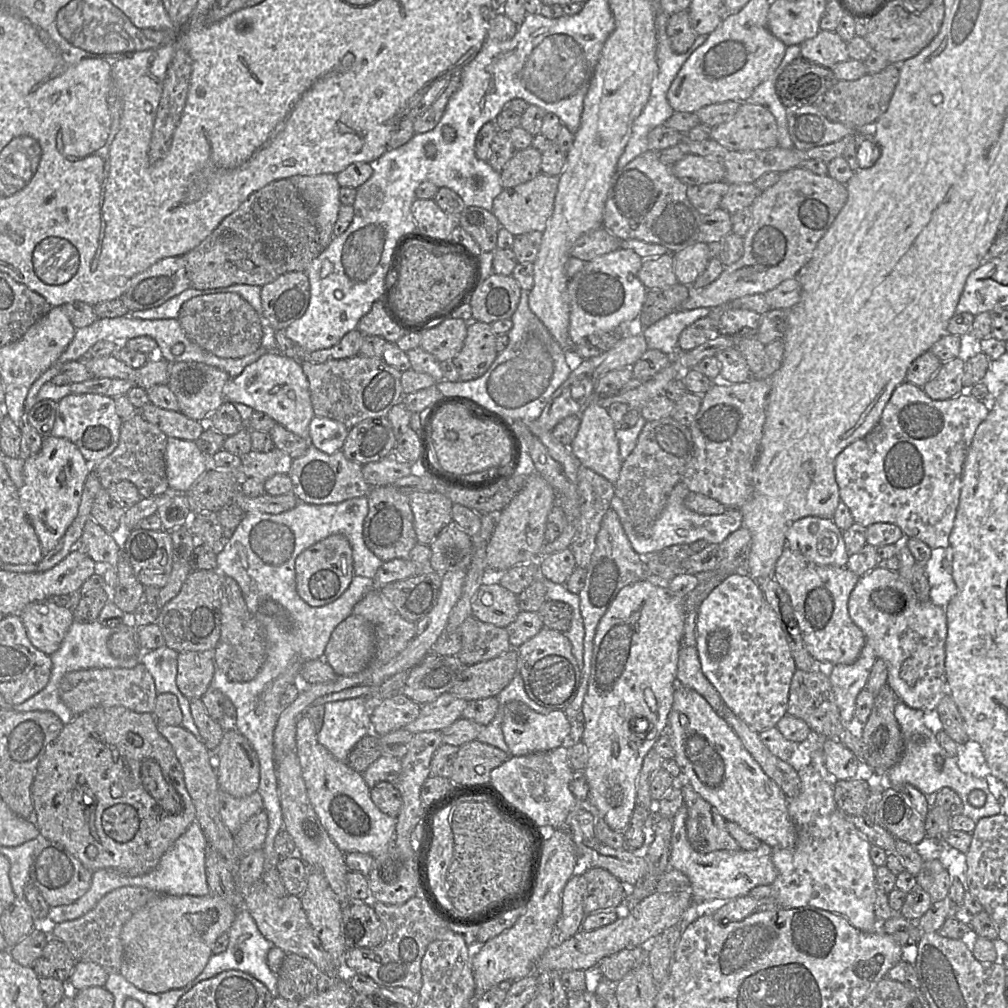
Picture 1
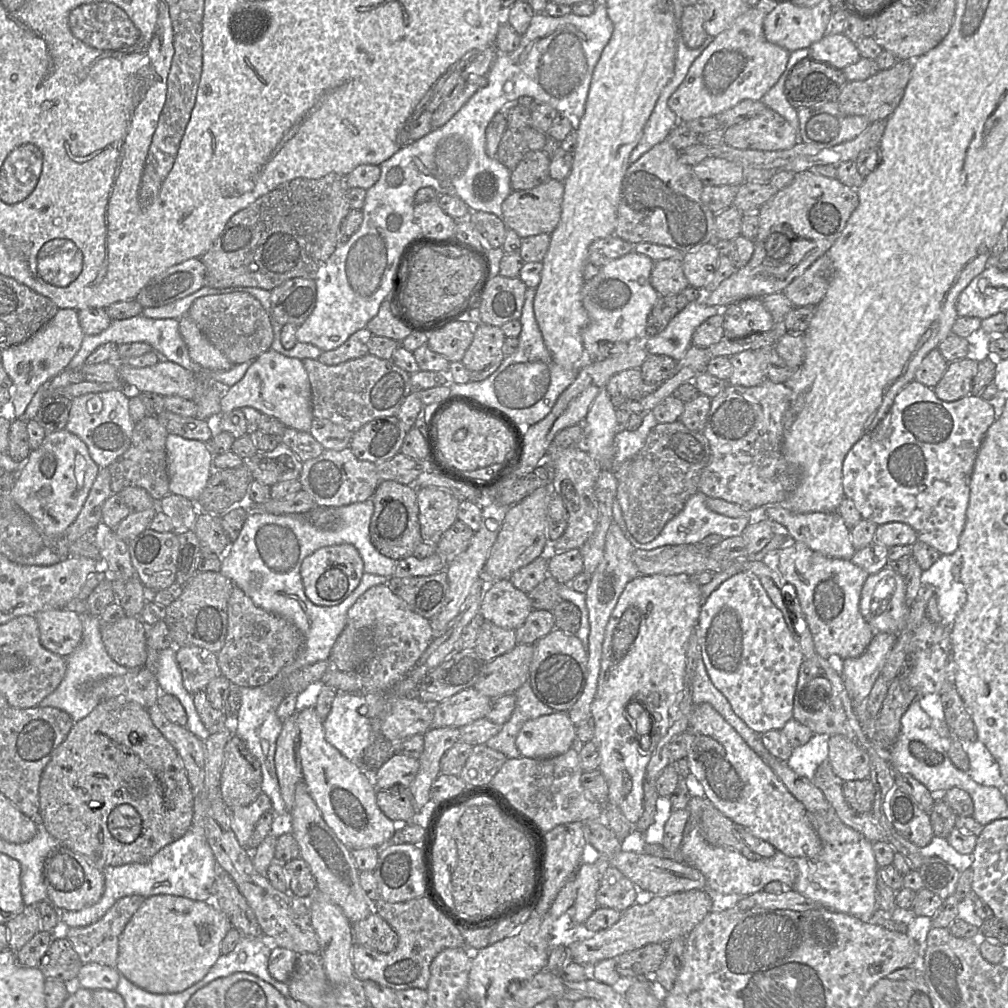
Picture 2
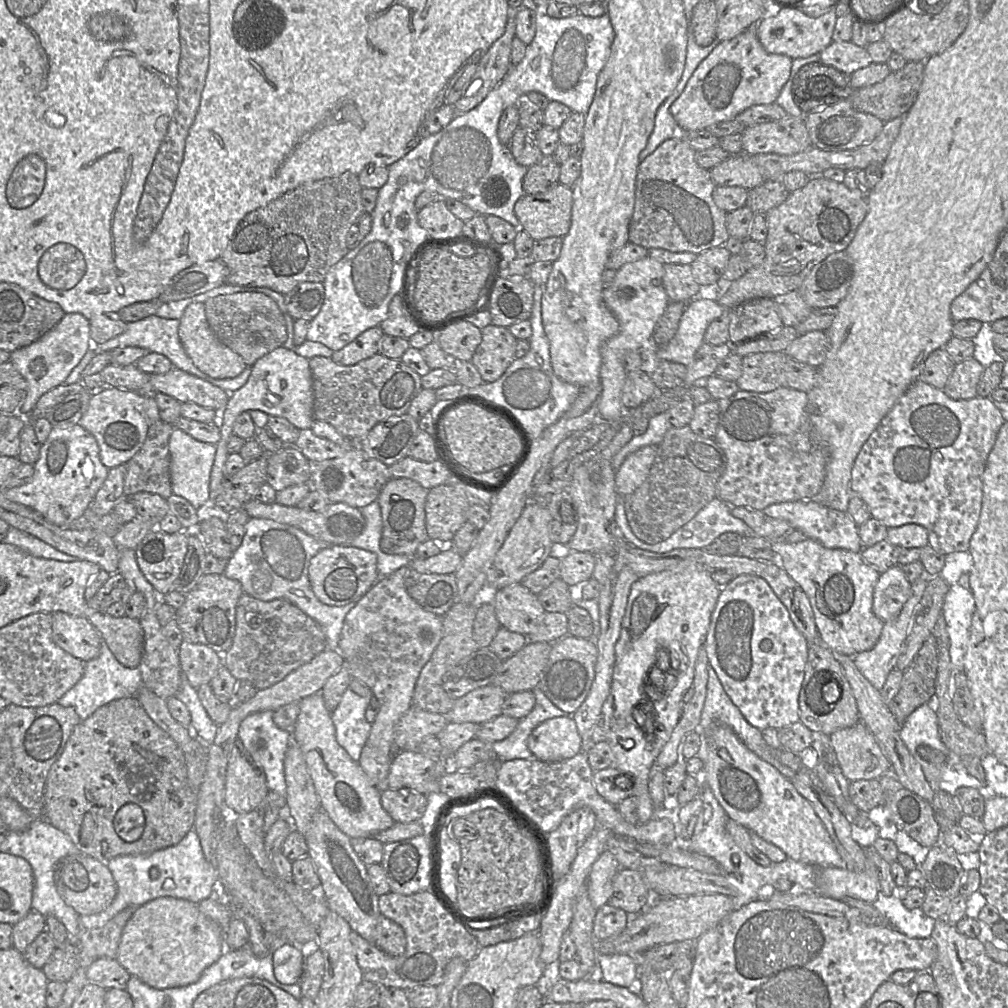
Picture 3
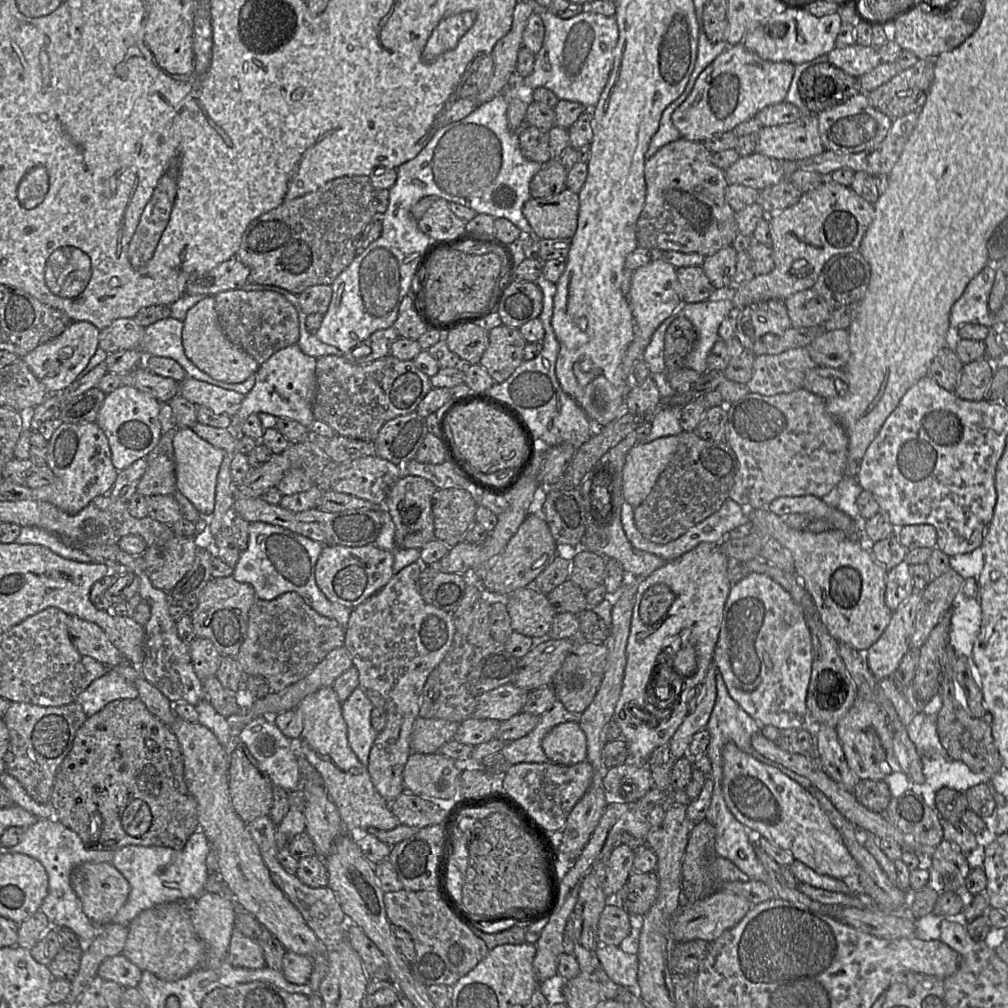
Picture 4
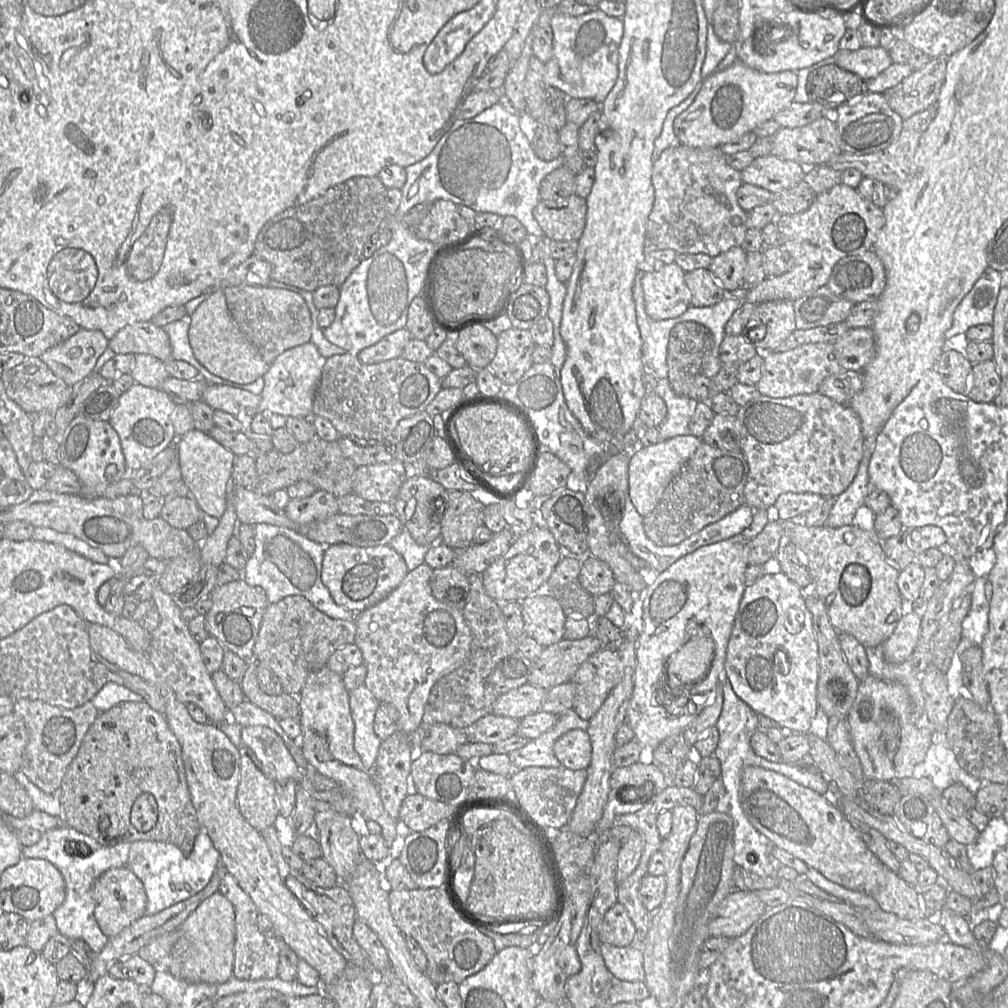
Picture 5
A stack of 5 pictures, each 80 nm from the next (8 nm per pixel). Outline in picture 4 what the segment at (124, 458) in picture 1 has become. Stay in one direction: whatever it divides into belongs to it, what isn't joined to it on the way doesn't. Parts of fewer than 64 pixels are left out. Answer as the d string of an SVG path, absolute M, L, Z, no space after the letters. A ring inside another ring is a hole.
M176 429L163 432L158 444L143 457L146 469L140 478L135 494L173 495L176 488L173 437Z

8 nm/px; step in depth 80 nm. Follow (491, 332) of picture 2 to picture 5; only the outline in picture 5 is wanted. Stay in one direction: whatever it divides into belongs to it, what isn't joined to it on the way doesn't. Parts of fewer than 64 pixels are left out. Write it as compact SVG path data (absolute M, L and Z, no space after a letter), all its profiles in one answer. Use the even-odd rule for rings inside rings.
M512 327L497 336L497 351L489 369L505 384L515 384L533 364L532 353L536 344L528 330Z

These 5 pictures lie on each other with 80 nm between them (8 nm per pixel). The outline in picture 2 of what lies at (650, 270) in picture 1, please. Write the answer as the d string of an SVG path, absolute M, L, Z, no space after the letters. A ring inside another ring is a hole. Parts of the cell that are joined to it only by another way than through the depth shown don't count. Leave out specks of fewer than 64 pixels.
M675 259L654 261L649 282L660 296L677 294L689 287L681 261Z

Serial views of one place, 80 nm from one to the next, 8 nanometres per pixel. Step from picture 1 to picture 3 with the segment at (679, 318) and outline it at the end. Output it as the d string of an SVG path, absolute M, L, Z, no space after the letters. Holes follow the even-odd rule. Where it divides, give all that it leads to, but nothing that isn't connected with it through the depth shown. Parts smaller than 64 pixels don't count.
M697 297L692 300L687 305L683 315L680 318L676 334L667 344L657 346L651 337L649 342L638 350L642 358L641 370L646 373L652 373L657 367L660 359L681 363L685 366L690 365L693 362L694 356L699 347L705 343L704 334L707 327L713 320L720 317L726 310L729 309L710 299Z

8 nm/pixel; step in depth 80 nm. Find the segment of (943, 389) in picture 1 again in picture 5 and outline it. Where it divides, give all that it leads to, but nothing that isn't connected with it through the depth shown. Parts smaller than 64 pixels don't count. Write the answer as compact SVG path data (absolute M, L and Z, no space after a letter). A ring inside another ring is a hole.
M993 360L973 364L969 390L964 395L976 402L991 403L999 392L1002 377Z

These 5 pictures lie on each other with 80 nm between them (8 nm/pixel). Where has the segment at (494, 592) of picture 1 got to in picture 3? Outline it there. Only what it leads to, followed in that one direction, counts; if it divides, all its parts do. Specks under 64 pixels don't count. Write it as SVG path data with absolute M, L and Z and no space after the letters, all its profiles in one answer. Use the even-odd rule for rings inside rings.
M520 583L498 589L493 606L501 627L523 636L537 628L546 612L537 595Z

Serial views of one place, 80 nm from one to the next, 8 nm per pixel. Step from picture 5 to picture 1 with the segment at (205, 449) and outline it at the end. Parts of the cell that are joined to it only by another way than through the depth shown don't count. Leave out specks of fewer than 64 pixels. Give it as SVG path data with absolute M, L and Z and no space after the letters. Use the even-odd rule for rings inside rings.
M168 437L166 476L172 493L186 493L210 467L210 459L194 441Z

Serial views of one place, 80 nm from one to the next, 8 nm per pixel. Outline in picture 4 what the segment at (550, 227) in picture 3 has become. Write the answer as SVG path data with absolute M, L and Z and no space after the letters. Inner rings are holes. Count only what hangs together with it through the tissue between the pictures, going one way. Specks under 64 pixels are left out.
M569 189L545 198L530 198L522 213L538 239L569 238L578 224L579 196Z

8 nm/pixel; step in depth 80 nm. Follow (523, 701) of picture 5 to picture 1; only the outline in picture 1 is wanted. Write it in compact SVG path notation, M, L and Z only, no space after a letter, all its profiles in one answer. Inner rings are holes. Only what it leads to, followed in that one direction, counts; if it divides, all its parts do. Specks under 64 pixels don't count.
M450 693L436 700L422 704L419 716L404 728L412 734L428 731L441 731L462 717L468 701Z

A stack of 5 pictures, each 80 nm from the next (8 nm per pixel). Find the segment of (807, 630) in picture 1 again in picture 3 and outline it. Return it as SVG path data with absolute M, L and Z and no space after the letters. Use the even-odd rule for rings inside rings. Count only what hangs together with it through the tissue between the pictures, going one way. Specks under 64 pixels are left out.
M813 539L796 543L773 543L773 550L782 557L782 567L801 586L813 609L821 642L837 655L855 656L871 649L878 641L885 622L873 612L873 593L880 573L868 564L860 552L826 548Z

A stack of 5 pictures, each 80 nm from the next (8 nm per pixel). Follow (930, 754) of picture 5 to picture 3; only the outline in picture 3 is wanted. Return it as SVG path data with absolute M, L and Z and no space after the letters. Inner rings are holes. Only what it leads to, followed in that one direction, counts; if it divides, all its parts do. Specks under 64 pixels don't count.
M949 755L945 765L942 767L942 774L936 783L930 783L935 791L945 791L954 794L960 787L973 787L977 789L985 789L985 784L977 778L970 775L964 768L960 757Z

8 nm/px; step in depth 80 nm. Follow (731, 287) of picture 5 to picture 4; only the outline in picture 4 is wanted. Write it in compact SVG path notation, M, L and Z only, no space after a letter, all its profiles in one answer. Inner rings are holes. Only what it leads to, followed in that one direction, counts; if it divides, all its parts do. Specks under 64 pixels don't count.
M728 246L713 255L705 256L701 267L715 289L733 286L737 255L736 250Z

